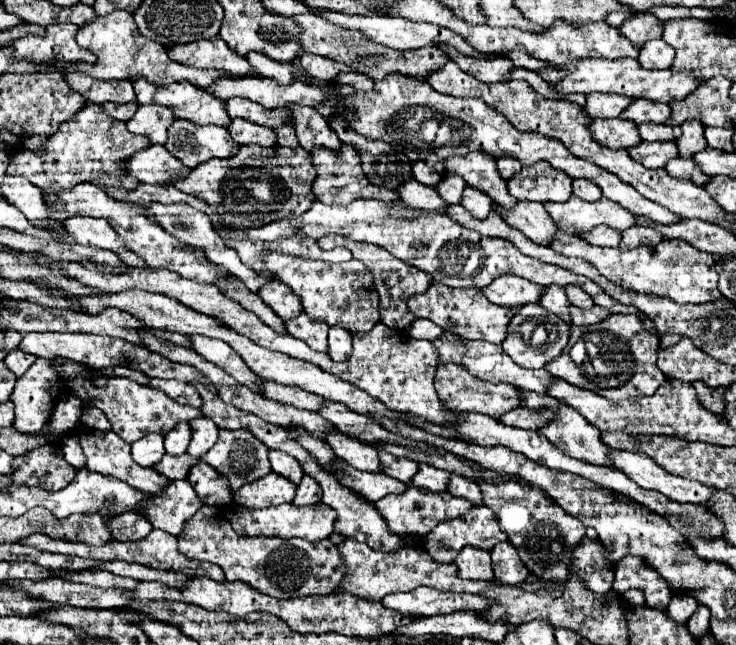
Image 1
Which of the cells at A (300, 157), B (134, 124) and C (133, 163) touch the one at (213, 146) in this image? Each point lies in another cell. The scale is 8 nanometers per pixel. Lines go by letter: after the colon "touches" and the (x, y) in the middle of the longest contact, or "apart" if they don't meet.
A: touches (215, 157)
B: touches (167, 131)
C: touches (175, 157)

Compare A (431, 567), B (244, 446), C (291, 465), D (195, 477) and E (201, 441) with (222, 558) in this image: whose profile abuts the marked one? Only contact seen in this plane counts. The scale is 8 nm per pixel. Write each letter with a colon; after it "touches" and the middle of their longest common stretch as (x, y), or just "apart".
A: touches (344, 566)
B: apart
C: apart
D: touches (212, 506)
E: apart

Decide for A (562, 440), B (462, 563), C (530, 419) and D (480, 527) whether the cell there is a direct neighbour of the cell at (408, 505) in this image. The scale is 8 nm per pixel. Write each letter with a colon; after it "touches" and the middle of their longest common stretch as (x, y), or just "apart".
A: apart
B: apart
C: apart
D: touches (449, 518)

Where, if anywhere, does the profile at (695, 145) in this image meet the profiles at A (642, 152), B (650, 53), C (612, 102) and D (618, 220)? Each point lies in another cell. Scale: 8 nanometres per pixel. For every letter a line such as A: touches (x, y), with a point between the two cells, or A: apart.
A: touches (677, 148)
B: apart
C: apart
D: apart

